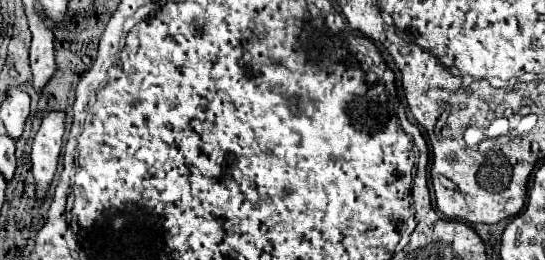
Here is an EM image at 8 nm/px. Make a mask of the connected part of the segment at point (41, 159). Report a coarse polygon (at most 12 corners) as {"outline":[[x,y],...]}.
{"outline":[[49,113],[33,139],[39,201],[49,189],[63,145],[65,113]]}

